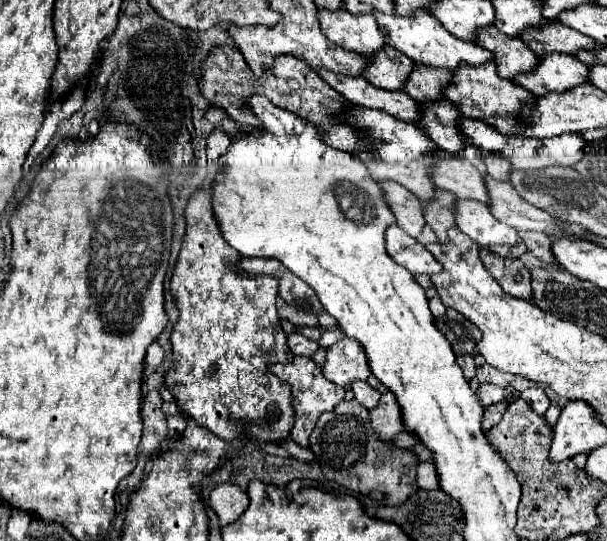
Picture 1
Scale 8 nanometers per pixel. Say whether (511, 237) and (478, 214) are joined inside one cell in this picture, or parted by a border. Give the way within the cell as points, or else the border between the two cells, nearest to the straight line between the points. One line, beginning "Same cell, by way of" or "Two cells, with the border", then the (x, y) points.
Same cell, by way of (493, 234)

